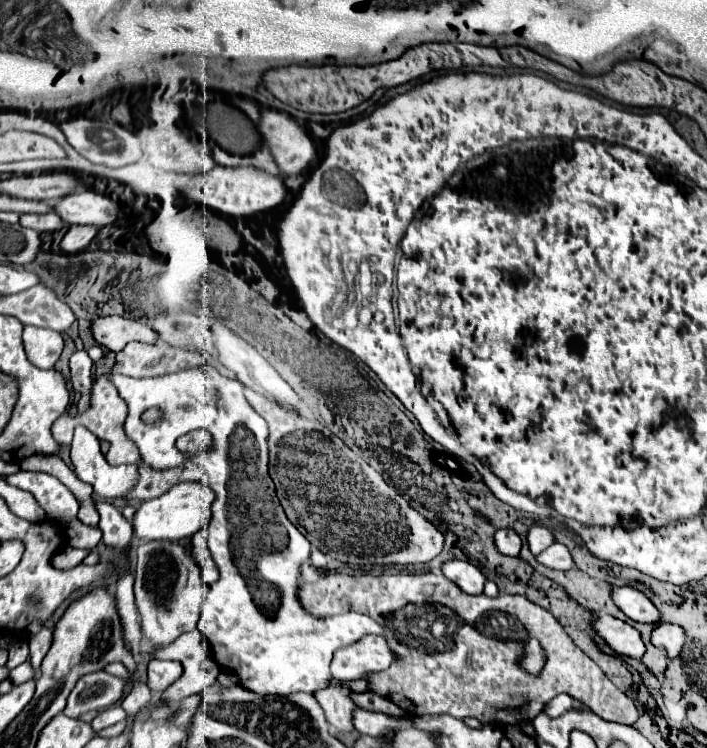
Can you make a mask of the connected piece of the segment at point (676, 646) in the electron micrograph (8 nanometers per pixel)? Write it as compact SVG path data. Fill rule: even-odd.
M659 623L651 631L651 645L667 651L669 657L677 657L685 643L685 631L679 625Z

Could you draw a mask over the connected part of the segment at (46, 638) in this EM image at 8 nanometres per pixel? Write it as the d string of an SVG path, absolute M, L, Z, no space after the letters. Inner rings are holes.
M41 629L41 631L31 639L31 667L33 667L33 669L39 669L43 657L47 655L49 641L51 641L51 631L49 631L49 629Z

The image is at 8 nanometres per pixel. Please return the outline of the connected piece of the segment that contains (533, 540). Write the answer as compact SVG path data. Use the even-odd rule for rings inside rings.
M535 525L535 527L529 529L529 533L527 533L527 545L529 545L529 551L533 555L545 551L551 543L553 543L553 533L547 527Z

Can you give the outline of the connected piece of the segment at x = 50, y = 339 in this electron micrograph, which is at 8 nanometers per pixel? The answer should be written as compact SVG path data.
M25 327L23 345L33 365L41 369L52 369L63 351L63 337L51 329Z

